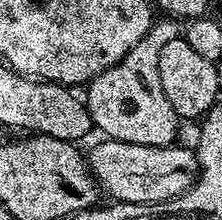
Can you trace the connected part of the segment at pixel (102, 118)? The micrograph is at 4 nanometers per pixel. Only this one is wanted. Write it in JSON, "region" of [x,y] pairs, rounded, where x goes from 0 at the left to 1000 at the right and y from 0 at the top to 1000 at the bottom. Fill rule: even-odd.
{"region":[[[779,86],[694,91],[689,118],[500,305],[396,373],[374,423],[392,505],[419,545],[419,586],[486,636],[554,650],[626,650],[662,668],[734,668],[802,636],[806,536],[788,486],[770,486],[716,364],[716,232],[806,159],[802,100]]]}

